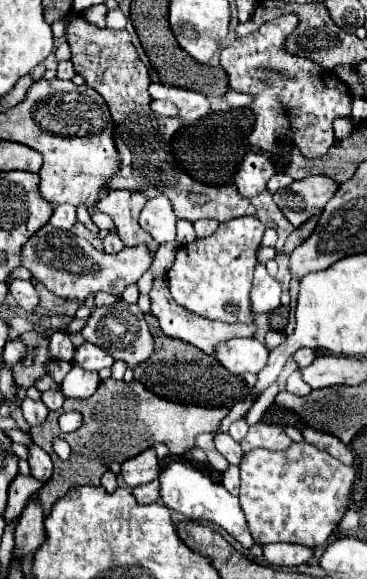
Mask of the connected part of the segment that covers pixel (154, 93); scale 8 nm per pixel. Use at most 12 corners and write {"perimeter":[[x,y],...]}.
{"perimeter":[[152,82],[152,100],[170,100],[184,124],[212,112],[208,98],[194,90]]}

